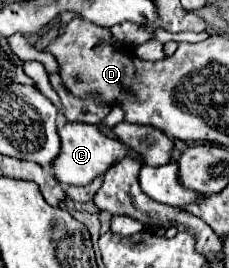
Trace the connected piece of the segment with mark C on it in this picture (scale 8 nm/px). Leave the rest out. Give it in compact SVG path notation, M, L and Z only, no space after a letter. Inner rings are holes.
M67 122L65 126L57 128L59 138L61 138L61 154L57 156L57 162L53 162L53 176L61 182L61 184L73 184L73 186L87 186L93 182L95 176L105 174L107 168L121 160L123 156L133 156L137 160L139 154L133 152L131 148L127 148L125 144L107 138L103 132L97 132L97 126L85 124L85 122Z

